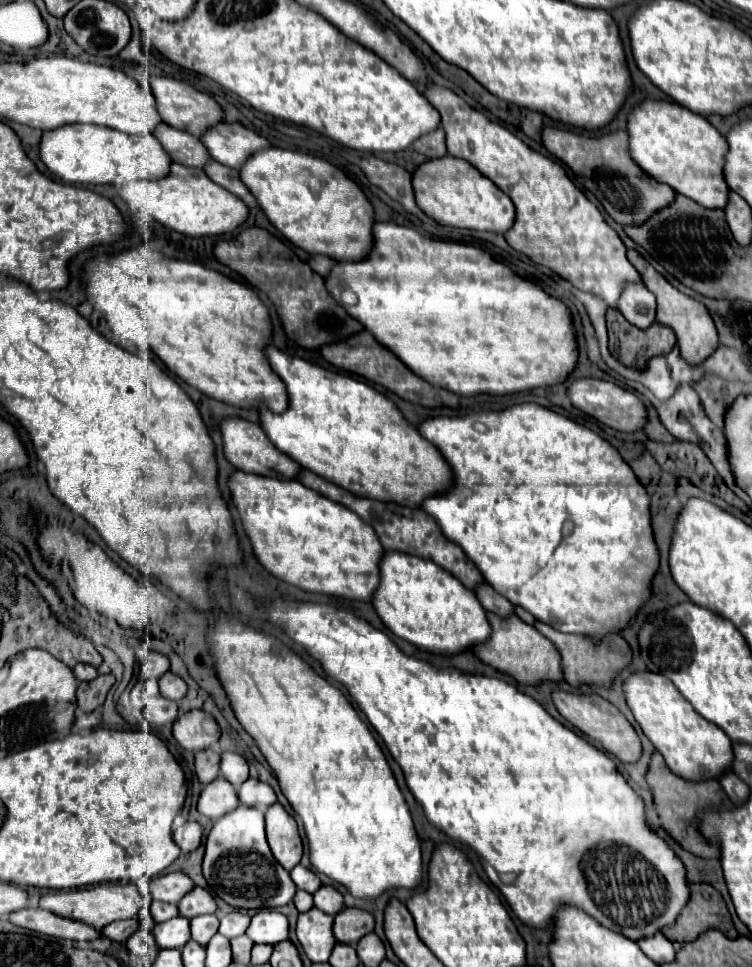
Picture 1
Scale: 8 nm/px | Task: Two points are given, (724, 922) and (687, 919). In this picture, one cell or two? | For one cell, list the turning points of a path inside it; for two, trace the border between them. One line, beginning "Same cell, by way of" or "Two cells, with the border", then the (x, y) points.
Same cell, by way of (706, 919)

